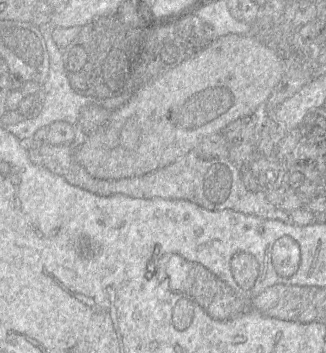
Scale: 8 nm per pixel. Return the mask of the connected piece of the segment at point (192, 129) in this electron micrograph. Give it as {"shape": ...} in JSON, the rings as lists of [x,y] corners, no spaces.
{"shape":[[[228,34],[222,37],[218,37],[208,46],[200,49],[200,51],[196,52],[196,54],[190,55],[188,59],[184,60],[176,67],[170,69],[162,76],[141,86],[136,92],[134,92],[129,101],[125,105],[114,110],[109,119],[97,130],[85,137],[78,136],[76,143],[68,144],[74,144],[74,157],[77,163],[80,164],[89,174],[96,178],[119,179],[147,174],[183,158],[190,151],[194,150],[194,148],[203,138],[210,134],[223,131],[223,129],[228,124],[235,121],[236,119],[245,116],[255,116],[260,111],[262,111],[274,88],[284,76],[285,68],[286,64],[282,61],[279,55],[275,51],[264,45],[262,42],[260,42],[252,34]]]}

